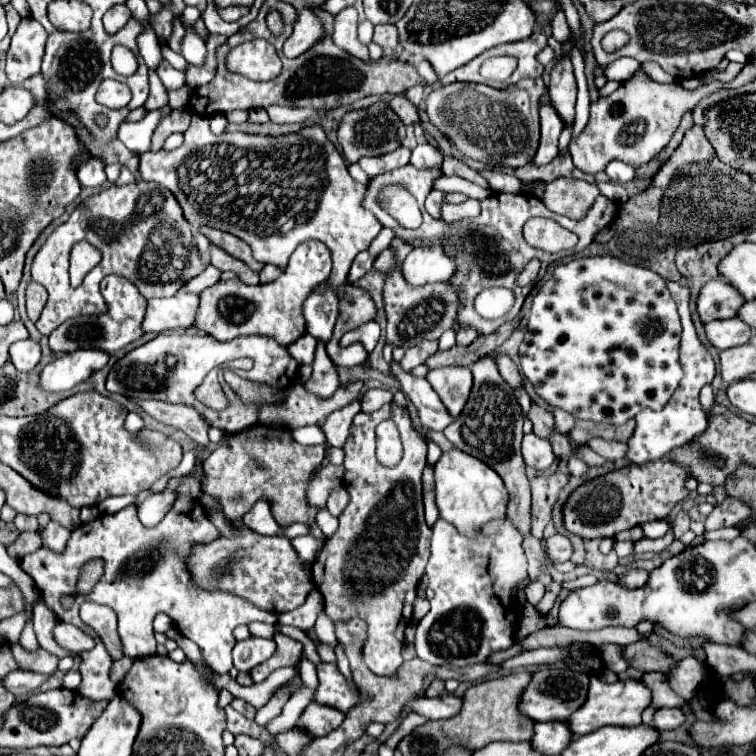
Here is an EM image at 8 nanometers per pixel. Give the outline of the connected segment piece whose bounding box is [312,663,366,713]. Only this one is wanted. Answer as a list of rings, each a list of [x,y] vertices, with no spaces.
[[[318,663],[318,687],[312,701],[320,705],[334,707],[342,713],[348,713],[352,707],[366,701],[358,687],[350,687],[336,663]]]

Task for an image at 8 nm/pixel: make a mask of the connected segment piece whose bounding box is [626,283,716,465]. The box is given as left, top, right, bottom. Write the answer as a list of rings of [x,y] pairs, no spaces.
[[[668,283],[668,289],[678,305],[678,313],[682,317],[682,345],[680,345],[680,363],[684,367],[684,377],[680,381],[680,387],[676,389],[676,393],[672,395],[672,399],[668,401],[668,405],[662,409],[662,411],[640,411],[636,415],[636,429],[634,429],[634,435],[632,439],[628,441],[628,459],[632,463],[646,463],[646,461],[654,461],[654,459],[666,459],[666,455],[674,449],[674,447],[682,447],[686,445],[690,439],[694,439],[696,435],[700,435],[706,425],[708,425],[708,419],[706,419],[706,413],[702,411],[702,405],[700,405],[700,389],[704,385],[708,385],[714,375],[716,375],[716,365],[714,365],[714,359],[710,355],[710,351],[706,349],[706,345],[698,339],[696,335],[696,329],[694,329],[694,323],[692,323],[692,317],[690,317],[690,291],[686,285],[682,283]]]

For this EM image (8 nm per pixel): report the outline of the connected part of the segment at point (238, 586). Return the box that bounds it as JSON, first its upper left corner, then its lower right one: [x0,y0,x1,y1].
[188,511,314,613]

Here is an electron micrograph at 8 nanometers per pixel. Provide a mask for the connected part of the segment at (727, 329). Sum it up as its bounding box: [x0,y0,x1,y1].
[706,317,752,349]

